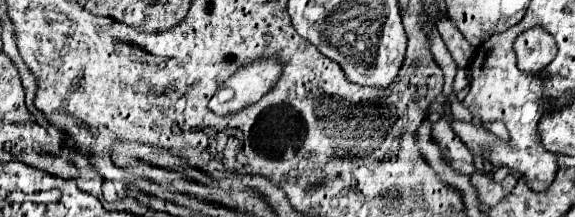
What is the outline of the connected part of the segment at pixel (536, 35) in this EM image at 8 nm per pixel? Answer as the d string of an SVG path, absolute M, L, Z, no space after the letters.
M542 28L528 30L516 42L516 56L518 56L518 68L522 68L522 72L526 74L538 72L546 64L550 64L556 56L554 38L550 38Z

